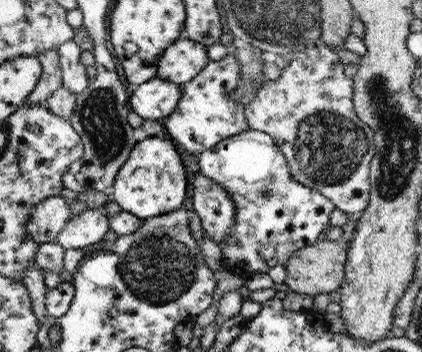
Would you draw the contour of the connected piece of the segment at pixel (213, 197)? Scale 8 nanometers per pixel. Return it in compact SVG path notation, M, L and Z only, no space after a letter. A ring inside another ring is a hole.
M201 172L193 180L191 200L205 233L221 246L235 223L236 201L227 190Z

